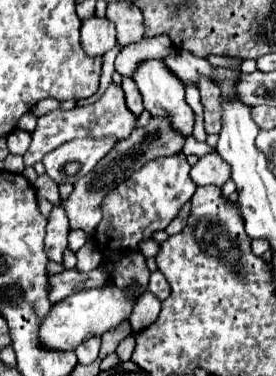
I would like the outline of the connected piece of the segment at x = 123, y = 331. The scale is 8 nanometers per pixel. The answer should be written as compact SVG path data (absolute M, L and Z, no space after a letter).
M126 321L126 323L120 323L118 327L114 327L114 329L106 331L106 335L102 335L100 359L104 359L106 355L114 353L114 351L116 351L116 347L118 347L118 343L120 343L122 339L126 339L128 335L132 335L132 325L130 325L130 321Z

